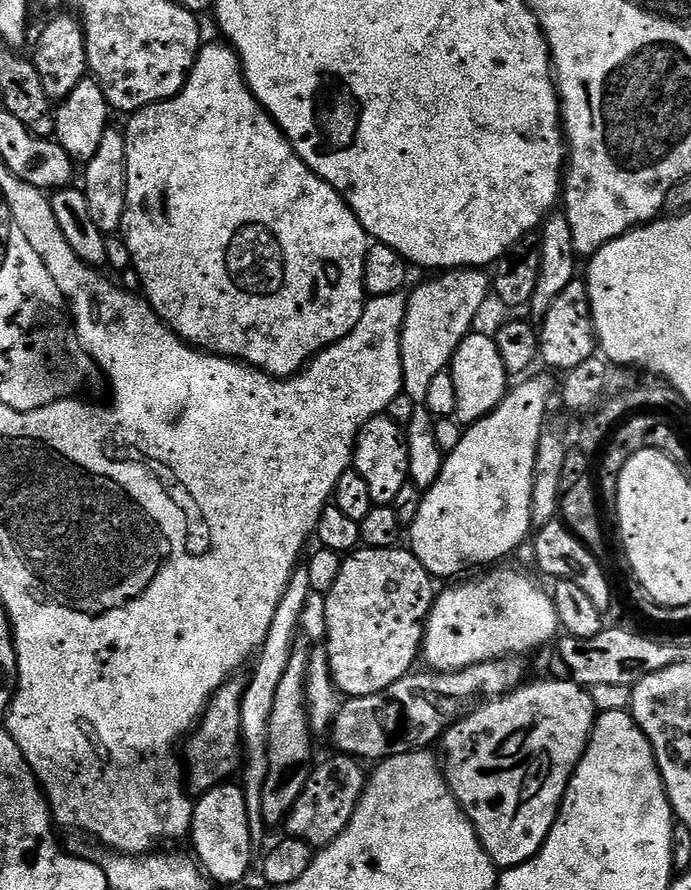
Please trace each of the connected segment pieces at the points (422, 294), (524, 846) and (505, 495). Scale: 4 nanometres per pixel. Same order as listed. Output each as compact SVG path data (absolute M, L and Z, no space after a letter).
M478 268L444 270L433 280L413 287L407 293L406 314L400 335L400 357L404 375L404 392L417 402L426 398L430 382L451 365L458 346L473 331L472 323L480 307L490 300L490 276Z
M571 678L563 679L525 682L508 695L471 712L442 737L444 776L497 869L517 868L540 853L560 813L568 784L584 757L588 739L592 737L598 709L591 691Z
M535 376L523 379L520 382L522 384L517 387L515 385L486 418L469 425L457 449L447 453L447 456L440 451L438 438L434 438L436 420L428 413L427 408L417 407L414 418L410 418L410 422L406 425L410 450L408 475L411 483L417 484L421 490L427 490L422 506L419 507L418 517L408 529L410 535L408 546L422 562L423 568L435 579L454 580L472 568L478 566L484 568L501 563L505 561L502 559L510 555L525 540L529 530L529 534L531 533L537 450L546 426L544 420L548 408L548 380L544 376Z

